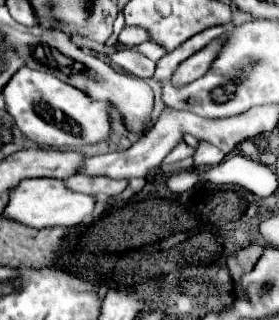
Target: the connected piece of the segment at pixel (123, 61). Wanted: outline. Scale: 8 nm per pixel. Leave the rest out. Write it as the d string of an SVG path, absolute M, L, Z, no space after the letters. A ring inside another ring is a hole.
M82 49L84 53L92 55L92 57L108 57L112 63L120 65L124 71L140 77L140 79L148 79L154 75L154 69L156 69L156 63L150 61L148 57L140 55L138 51L134 49L126 49L126 51L120 51L120 53L112 53L112 55L106 55L102 51L94 51L94 49Z

